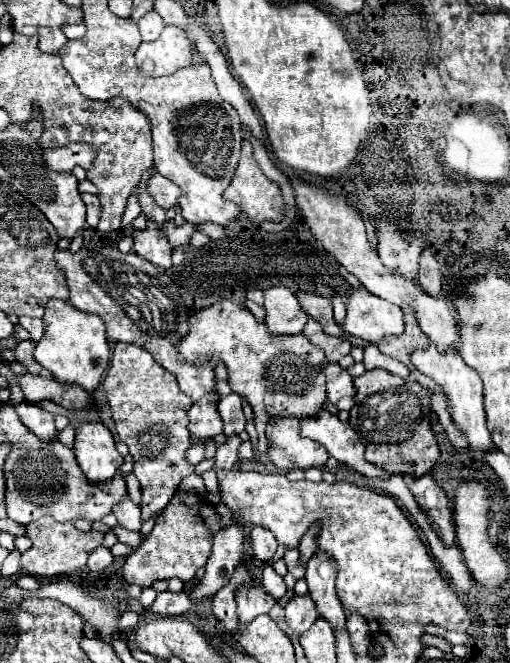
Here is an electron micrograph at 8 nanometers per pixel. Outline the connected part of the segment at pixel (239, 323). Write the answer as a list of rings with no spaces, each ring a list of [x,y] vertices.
[[[231,300],[191,312],[189,326],[191,330],[181,340],[179,352],[193,364],[207,358],[223,360],[229,370],[233,392],[243,396],[253,408],[255,428],[259,432],[255,460],[261,460],[271,446],[265,434],[271,418],[317,418],[325,410],[325,354],[303,334],[275,336],[247,310],[247,306]]]

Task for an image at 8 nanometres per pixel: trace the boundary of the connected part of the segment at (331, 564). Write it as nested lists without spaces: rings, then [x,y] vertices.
[[[317,550],[307,562],[305,580],[309,584],[309,594],[317,604],[319,614],[333,628],[339,630],[345,628],[345,612],[335,592],[335,578],[337,578],[337,562],[327,552]]]

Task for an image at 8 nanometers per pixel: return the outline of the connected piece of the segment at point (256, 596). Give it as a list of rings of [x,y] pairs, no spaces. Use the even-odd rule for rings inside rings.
[[[251,574],[251,578],[253,578],[251,584],[239,584],[239,588],[235,590],[239,624],[249,624],[259,614],[265,614],[275,606],[275,600],[265,590],[265,586],[261,582],[257,582],[257,578],[253,574]]]

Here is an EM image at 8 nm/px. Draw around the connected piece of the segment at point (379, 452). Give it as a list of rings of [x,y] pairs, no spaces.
[[[369,370],[355,378],[355,390],[355,406],[349,412],[349,424],[359,432],[365,444],[365,458],[389,474],[427,474],[439,458],[439,446],[429,418],[433,392],[385,370]]]

